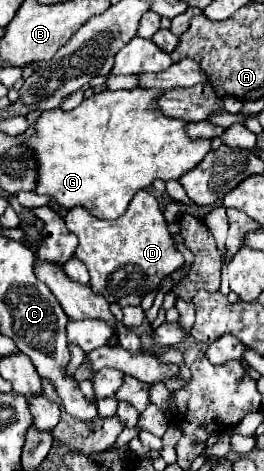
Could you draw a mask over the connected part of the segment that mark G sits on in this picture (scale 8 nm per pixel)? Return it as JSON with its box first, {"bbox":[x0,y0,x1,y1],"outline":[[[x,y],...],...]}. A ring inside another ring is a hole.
{"bbox":[26,89,212,219],"outline":[[[104,89],[102,93],[84,99],[72,111],[44,111],[34,125],[38,133],[26,141],[28,147],[32,145],[36,161],[40,165],[38,185],[34,191],[54,197],[66,209],[80,205],[98,219],[118,219],[140,189],[148,189],[156,179],[180,179],[184,173],[192,171],[212,149],[212,141],[190,137],[186,133],[188,121],[166,117],[158,107],[160,95],[164,95],[162,89]]]}

